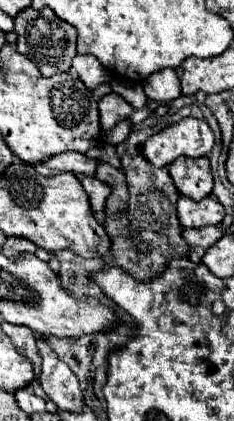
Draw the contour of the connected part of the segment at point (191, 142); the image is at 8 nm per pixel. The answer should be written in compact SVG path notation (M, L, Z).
M195 117L181 119L175 125L155 133L143 147L145 157L155 167L167 167L177 157L207 157L213 149L213 131Z

